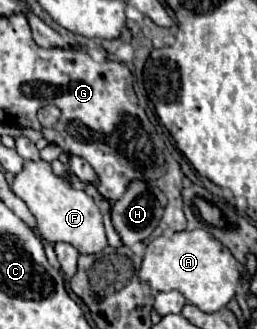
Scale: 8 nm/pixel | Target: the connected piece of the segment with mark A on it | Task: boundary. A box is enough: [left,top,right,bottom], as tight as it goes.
[140,228,240,312]

